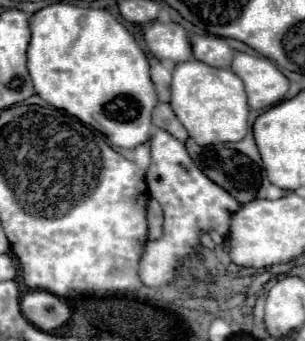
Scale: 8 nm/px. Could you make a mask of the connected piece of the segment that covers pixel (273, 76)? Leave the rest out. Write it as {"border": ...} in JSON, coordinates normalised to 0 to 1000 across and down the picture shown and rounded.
{"border":[[[774,155],[754,196],[807,255],[813,308],[826,320],[872,320],[931,290],[944,267],[944,232],[925,208],[872,167],[813,155]]]}

